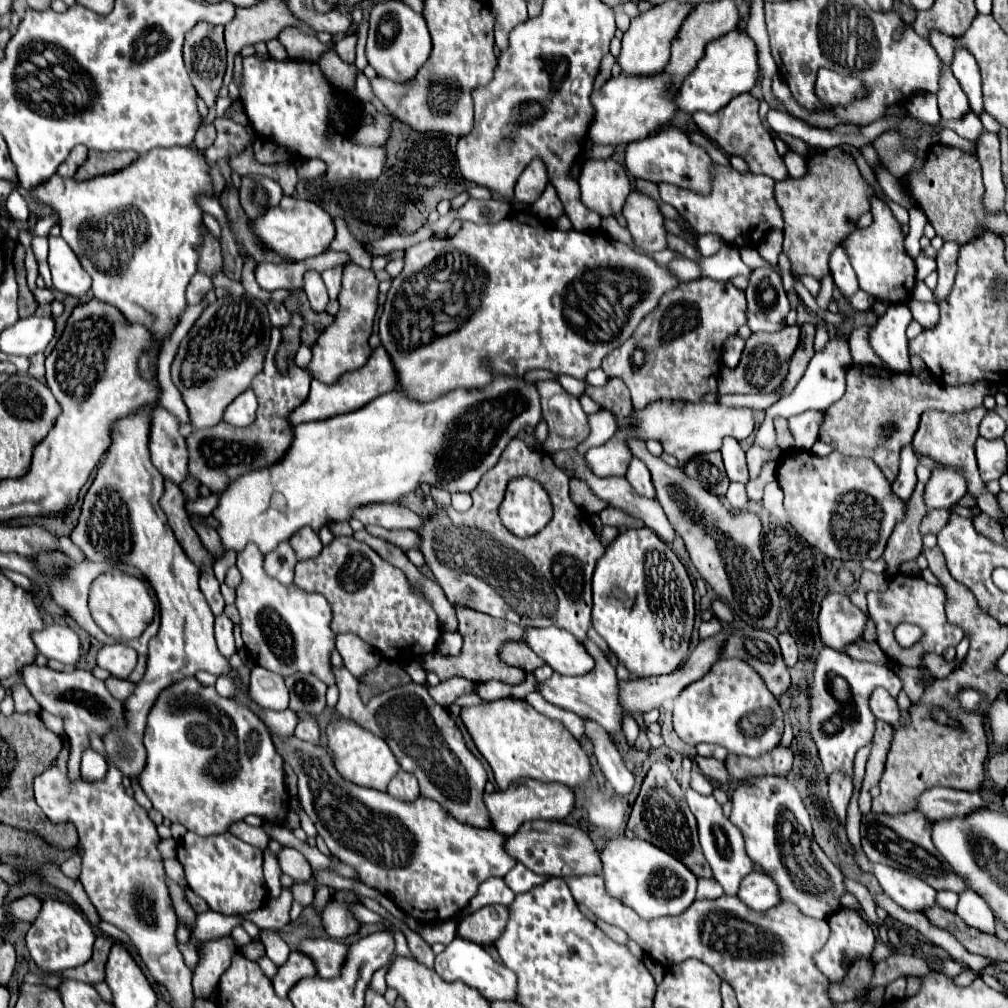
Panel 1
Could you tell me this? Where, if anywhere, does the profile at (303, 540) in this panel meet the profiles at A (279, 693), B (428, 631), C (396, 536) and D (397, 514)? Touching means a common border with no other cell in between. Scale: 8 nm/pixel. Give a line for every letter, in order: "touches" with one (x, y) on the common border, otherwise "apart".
A: apart
B: touches (311, 557)
C: apart
D: apart

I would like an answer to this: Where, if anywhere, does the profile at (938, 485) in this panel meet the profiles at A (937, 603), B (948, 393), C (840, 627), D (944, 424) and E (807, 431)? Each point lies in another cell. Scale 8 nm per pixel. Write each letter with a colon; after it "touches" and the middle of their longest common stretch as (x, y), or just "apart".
A: apart
B: apart
C: apart
D: touches (961, 469)
E: apart

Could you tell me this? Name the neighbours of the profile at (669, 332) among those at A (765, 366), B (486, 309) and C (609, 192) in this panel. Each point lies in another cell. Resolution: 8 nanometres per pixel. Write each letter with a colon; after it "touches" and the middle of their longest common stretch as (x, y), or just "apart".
A: touches (717, 380)
B: touches (638, 324)
C: apart

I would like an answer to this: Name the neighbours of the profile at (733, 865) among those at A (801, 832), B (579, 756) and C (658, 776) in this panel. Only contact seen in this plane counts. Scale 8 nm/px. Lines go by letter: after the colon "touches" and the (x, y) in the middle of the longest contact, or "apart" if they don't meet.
A: touches (743, 841)
B: apart
C: touches (698, 833)

